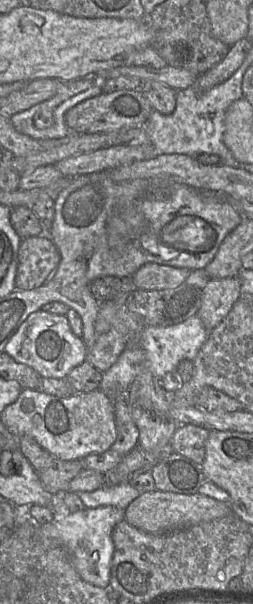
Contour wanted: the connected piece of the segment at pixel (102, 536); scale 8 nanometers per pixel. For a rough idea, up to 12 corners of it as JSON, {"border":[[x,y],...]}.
{"border":[[115,506],[38,525],[67,550],[78,575],[107,588]]}

